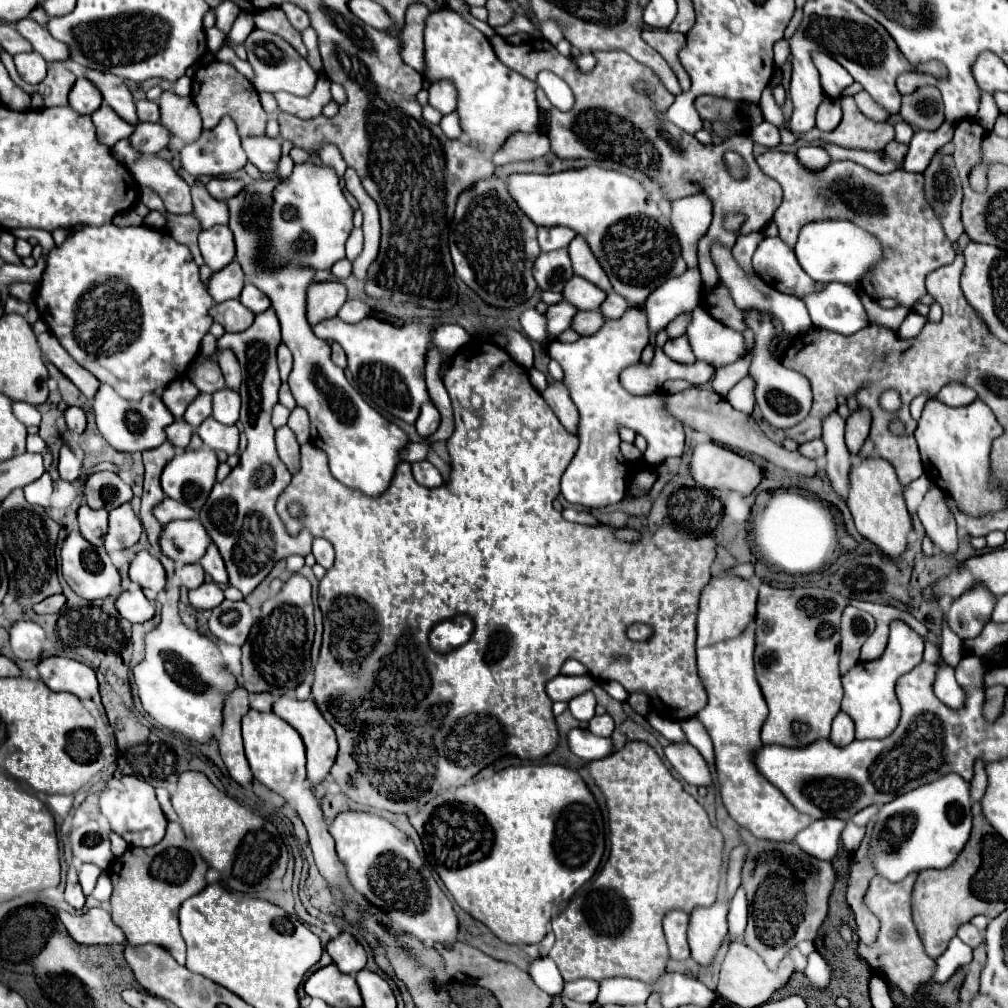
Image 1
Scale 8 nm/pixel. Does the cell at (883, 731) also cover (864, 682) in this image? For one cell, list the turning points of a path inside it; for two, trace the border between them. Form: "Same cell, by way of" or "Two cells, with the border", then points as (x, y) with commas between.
Same cell, by way of (875, 726), (869, 694)

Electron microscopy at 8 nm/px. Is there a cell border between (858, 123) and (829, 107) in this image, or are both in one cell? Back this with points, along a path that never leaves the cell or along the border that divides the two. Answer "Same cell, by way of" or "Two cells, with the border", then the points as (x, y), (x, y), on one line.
Two cells, with the border (815, 127), (818, 130), (824, 132), (831, 132), (832, 130), (835, 130), (838, 127), (838, 124), (840, 124), (841, 119), (843, 118), (841, 97)

